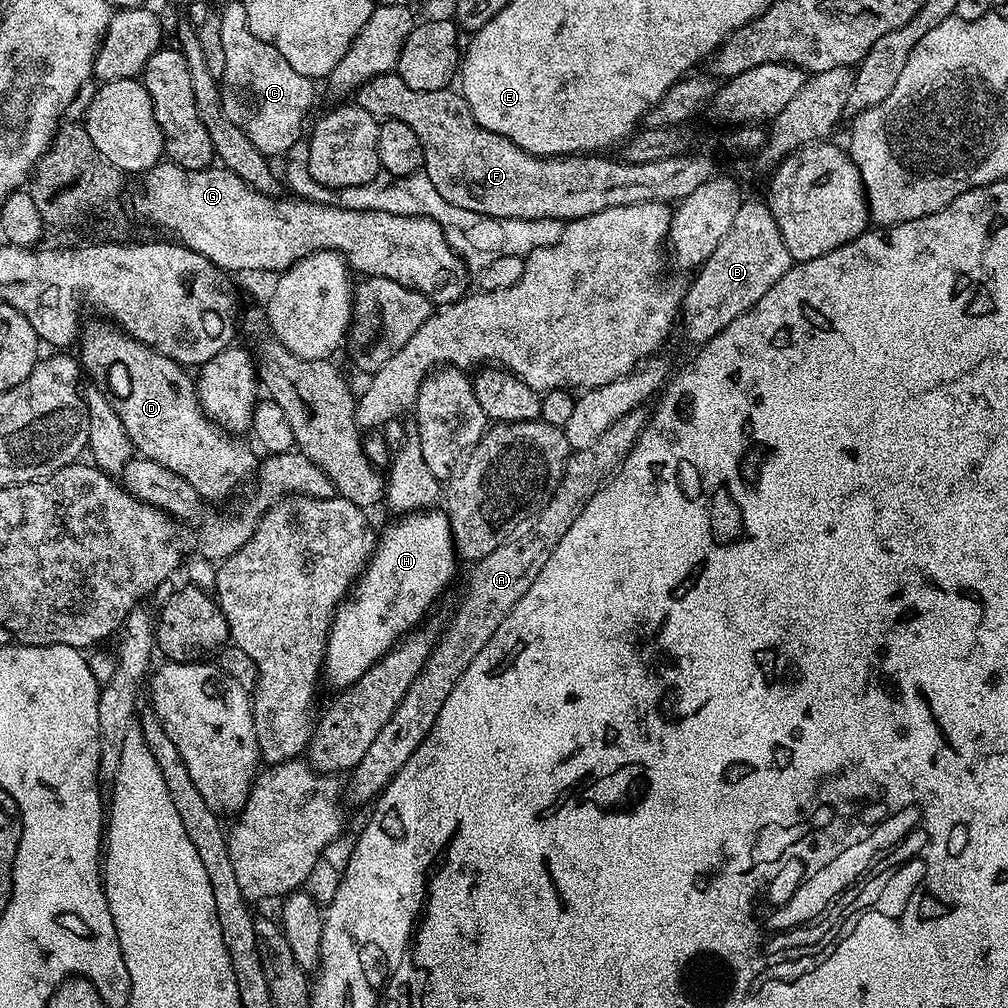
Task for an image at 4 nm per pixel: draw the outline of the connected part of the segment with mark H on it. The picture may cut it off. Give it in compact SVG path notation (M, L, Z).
M421 510L419 512L410 512L399 517L397 524L392 524L383 533L379 533L376 541L376 549L372 552L372 558L368 561L363 572L360 574L360 579L354 585L354 597L356 600L349 599L347 602L341 603L336 610L336 616L332 619L332 629L328 635L328 645L324 651L324 670L322 673L323 679L328 680L336 687L336 690L343 690L349 688L354 682L358 682L358 678L362 678L362 674L366 674L377 664L387 652L394 647L394 645L401 638L408 635L409 632L421 627L425 623L424 615L431 610L436 604L436 599L447 590L452 584L452 579L456 576L456 564L458 565L458 549L456 541L452 534L452 523L449 522L447 515L443 511L437 510Z

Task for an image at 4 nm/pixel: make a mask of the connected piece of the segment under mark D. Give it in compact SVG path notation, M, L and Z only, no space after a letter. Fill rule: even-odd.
M96 318L100 320L92 320L88 325L83 325L82 331L78 336L78 345L80 344L80 352L78 351L78 360L82 365L83 371L92 375L91 383L96 386L102 386L109 400L112 402L112 409L118 414L118 418L122 422L122 426L126 430L126 434L130 438L133 449L143 459L153 460L158 462L158 466L166 466L166 470L174 470L174 474L178 474L178 478L186 478L186 482L190 482L190 486L194 486L194 490L200 496L201 501L208 502L208 500L224 500L232 491L235 490L239 484L244 484L248 479L250 481L257 475L258 457L252 453L253 445L251 443L243 444L241 437L236 434L229 434L224 429L218 427L211 418L204 415L204 407L200 405L200 395L196 393L196 381L190 375L187 376L185 365L175 364L170 358L166 358L162 354L158 354L152 348L147 348L142 342L138 342L133 336L128 335L123 328L117 326L115 323L109 322L104 318Z

